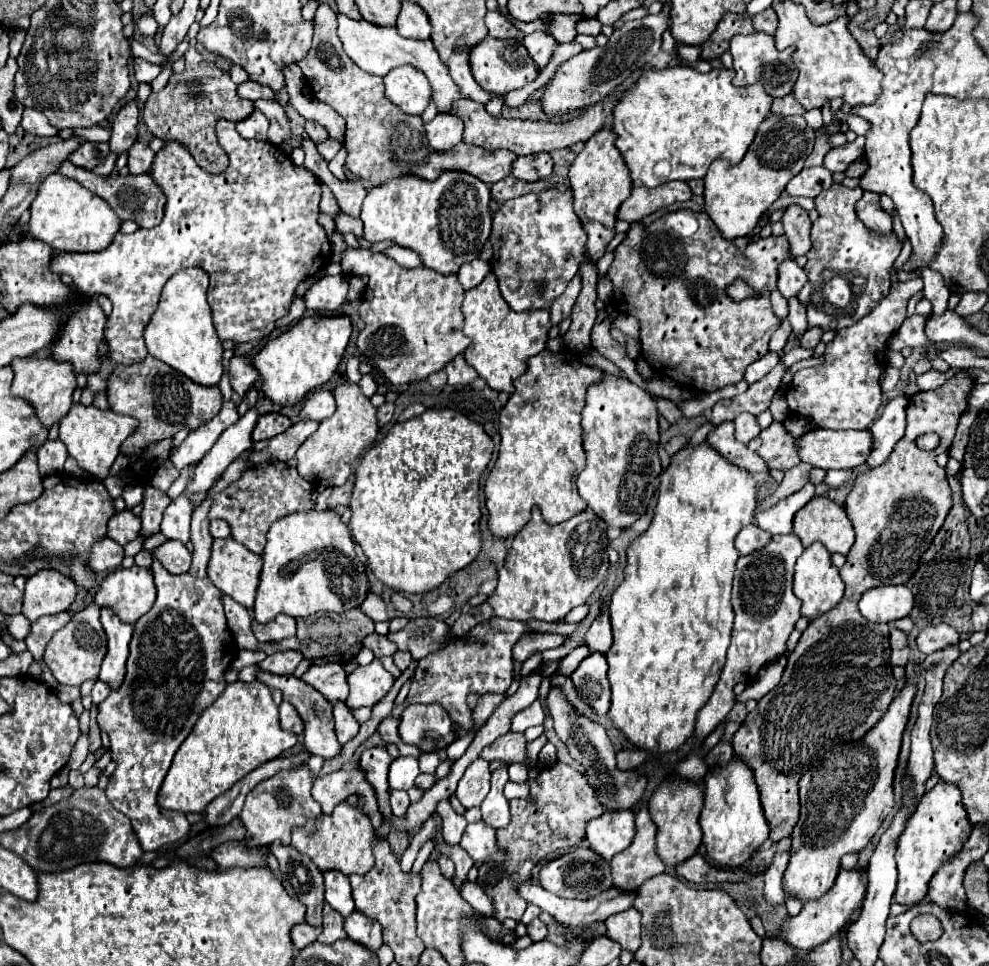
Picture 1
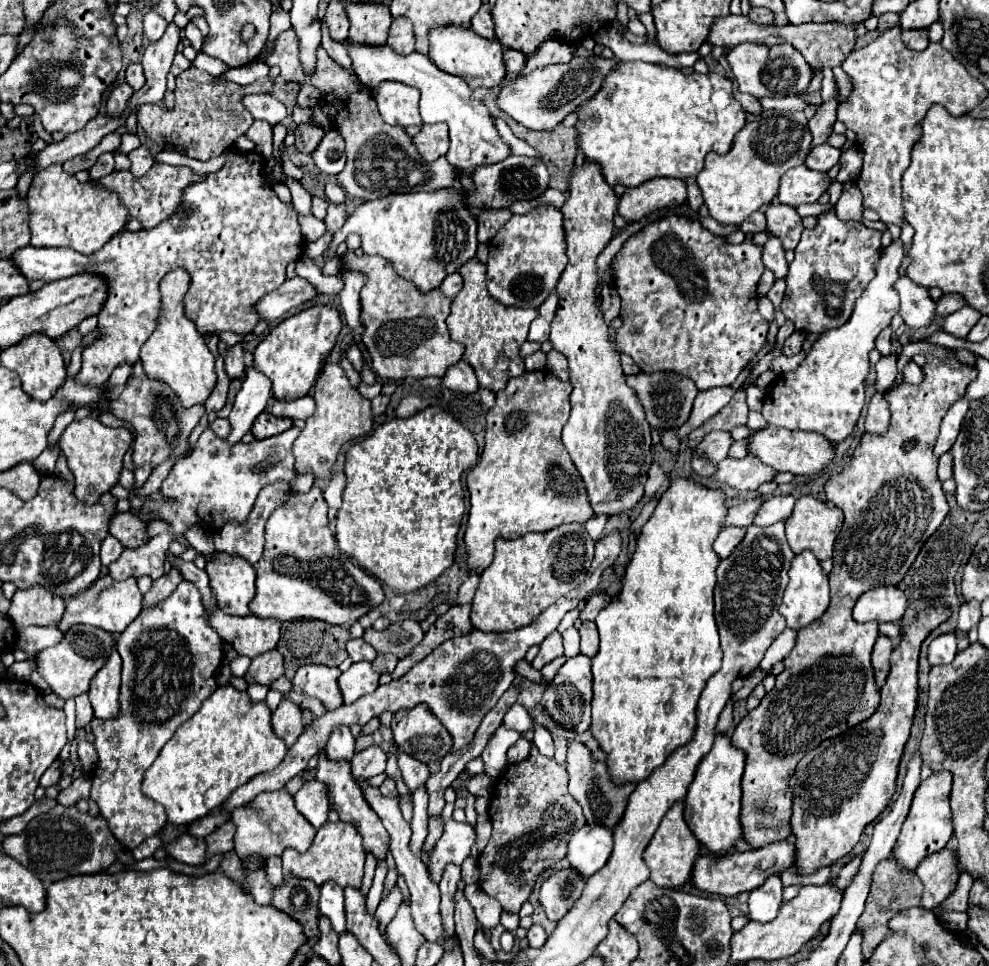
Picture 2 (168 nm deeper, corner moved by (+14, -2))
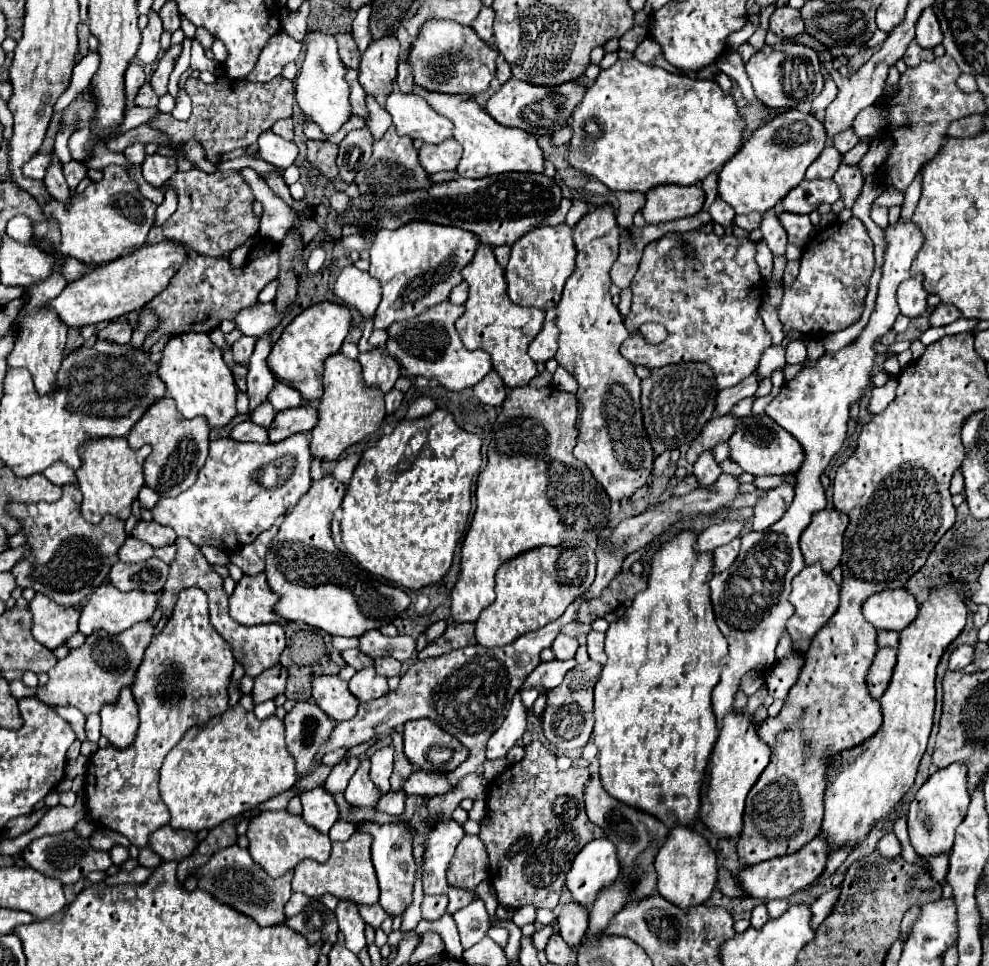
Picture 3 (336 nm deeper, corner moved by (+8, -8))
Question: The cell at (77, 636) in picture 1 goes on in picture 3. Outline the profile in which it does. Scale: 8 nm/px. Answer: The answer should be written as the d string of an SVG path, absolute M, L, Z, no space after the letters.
M150 620L134 624L130 630L110 636L104 630L94 632L86 638L86 642L80 648L74 648L68 652L66 658L58 660L54 668L48 670L48 684L42 688L42 694L38 698L46 702L48 706L74 706L80 708L82 714L98 714L100 708L108 702L116 702L118 692L122 686L130 686L136 674L136 668L142 662L144 648L148 646L154 624Z

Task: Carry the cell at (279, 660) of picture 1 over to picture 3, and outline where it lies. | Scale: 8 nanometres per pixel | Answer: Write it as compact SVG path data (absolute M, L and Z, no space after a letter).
M272 666L270 670L264 670L254 678L254 688L252 688L252 698L256 704L266 702L270 698L276 698L286 690L286 668L284 666Z

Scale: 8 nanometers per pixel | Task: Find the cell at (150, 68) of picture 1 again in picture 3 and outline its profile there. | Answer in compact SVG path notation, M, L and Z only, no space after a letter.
M144 82L144 84L140 86L140 92L138 92L134 104L138 104L138 106L156 106L156 104L158 104L158 96L154 94L150 82Z

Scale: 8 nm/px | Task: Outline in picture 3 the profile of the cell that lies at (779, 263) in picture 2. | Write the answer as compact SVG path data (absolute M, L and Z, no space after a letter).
M768 210L764 214L760 230L762 230L762 240L768 244L772 254L774 256L784 256L786 254L786 244L788 244L786 242L786 232L784 232L782 224L778 222L774 210Z

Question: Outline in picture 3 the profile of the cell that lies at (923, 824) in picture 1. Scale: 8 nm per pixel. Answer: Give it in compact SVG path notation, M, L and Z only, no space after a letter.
M950 764L934 772L918 790L908 810L908 834L910 834L910 842L916 854L920 856L948 854L954 844L956 828L966 818L968 802L970 802L970 794L966 790L966 766L964 764Z

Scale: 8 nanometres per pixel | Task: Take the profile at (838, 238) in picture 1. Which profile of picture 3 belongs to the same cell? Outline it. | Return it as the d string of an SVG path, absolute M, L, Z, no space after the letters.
M852 216L848 222L836 222L812 238L802 252L800 274L792 288L784 290L778 310L784 332L800 330L802 334L832 334L860 320L864 298L874 268L874 244L864 224Z

